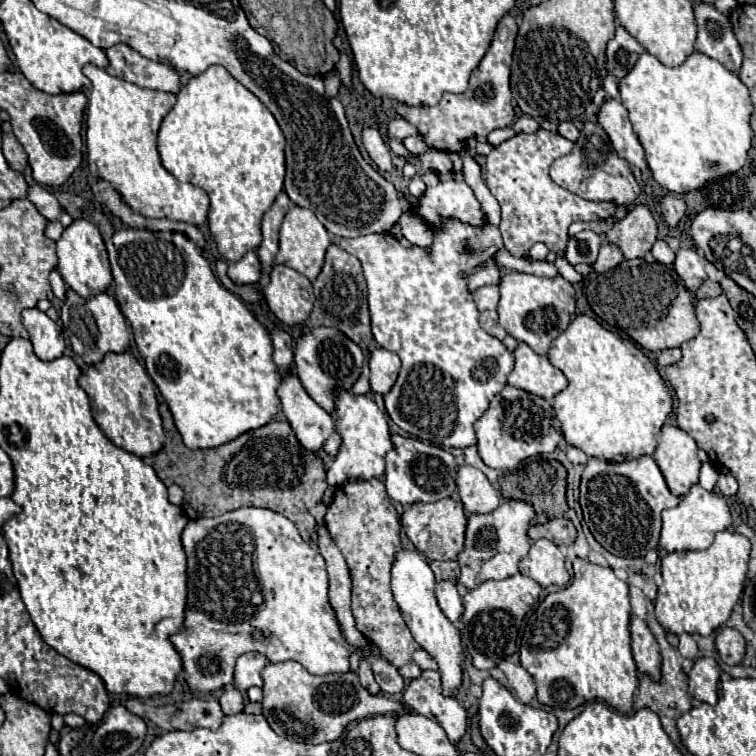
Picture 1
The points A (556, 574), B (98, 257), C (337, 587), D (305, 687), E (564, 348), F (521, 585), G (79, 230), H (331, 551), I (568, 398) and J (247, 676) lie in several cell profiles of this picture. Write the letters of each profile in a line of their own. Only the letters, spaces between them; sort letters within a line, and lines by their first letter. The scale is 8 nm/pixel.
A
B G
C H
D
E I
F
J

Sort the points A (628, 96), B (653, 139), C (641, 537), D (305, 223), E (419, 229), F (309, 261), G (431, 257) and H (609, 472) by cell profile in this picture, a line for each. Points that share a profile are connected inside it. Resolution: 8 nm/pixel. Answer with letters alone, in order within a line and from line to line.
A B
C H
D F
E
G

